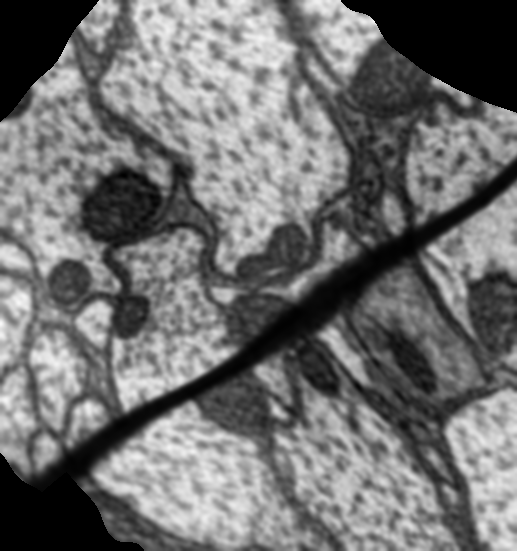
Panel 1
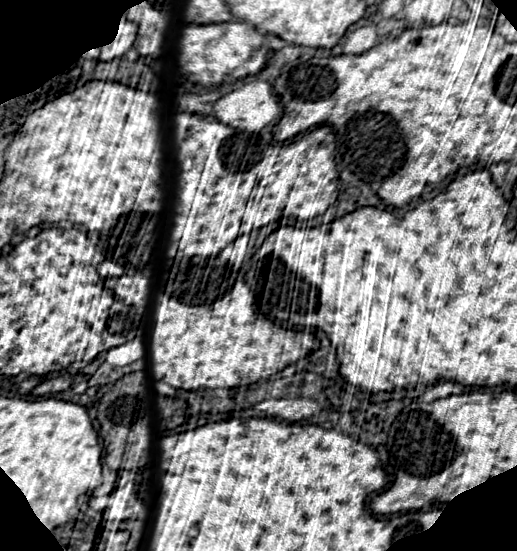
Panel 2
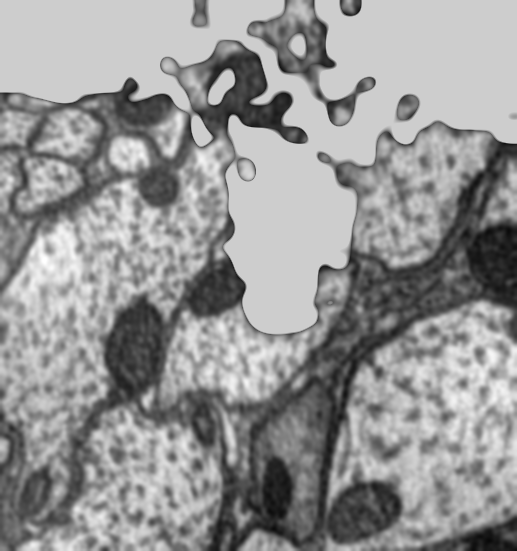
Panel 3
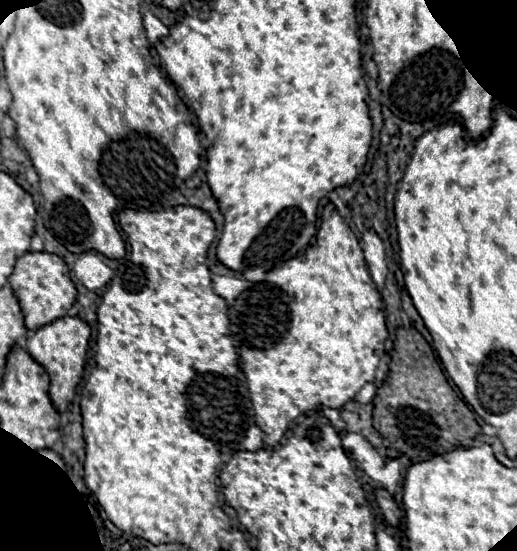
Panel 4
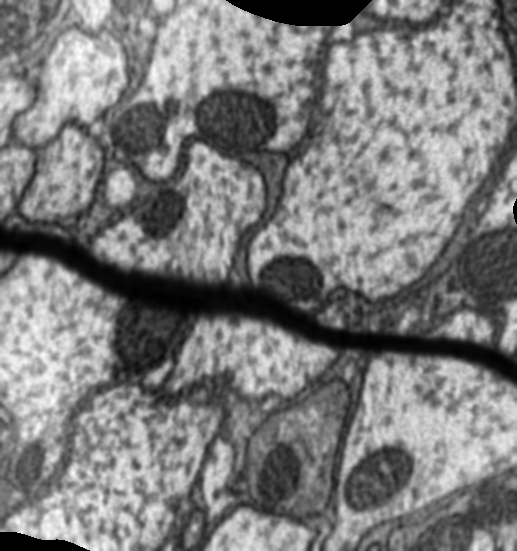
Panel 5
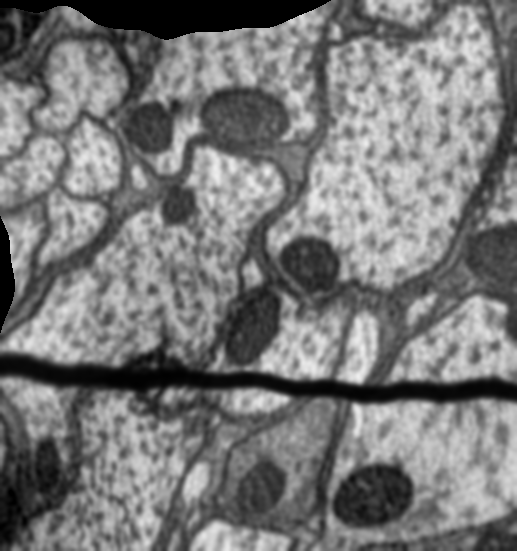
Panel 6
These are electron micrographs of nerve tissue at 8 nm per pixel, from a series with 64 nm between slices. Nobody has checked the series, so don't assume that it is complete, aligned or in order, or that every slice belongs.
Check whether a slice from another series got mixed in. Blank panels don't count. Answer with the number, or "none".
none

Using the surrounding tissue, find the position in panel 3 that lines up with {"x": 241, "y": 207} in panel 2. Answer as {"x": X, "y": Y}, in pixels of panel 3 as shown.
{"x": 193, "y": 223}

